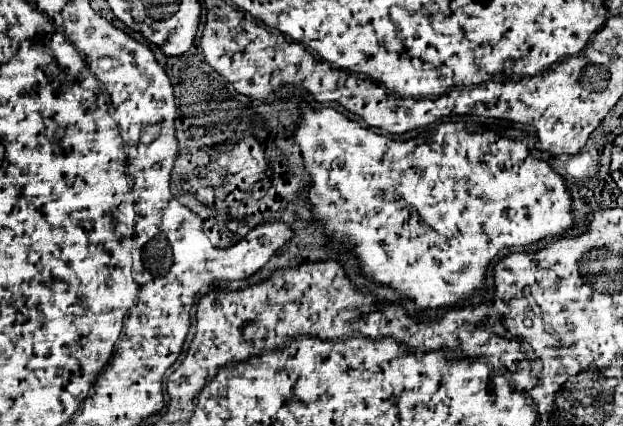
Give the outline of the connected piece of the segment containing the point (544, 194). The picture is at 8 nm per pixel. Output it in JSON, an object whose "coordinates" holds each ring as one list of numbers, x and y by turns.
{"coordinates":[[302,103,302,121,294,133,294,141,302,149,306,171,310,173,312,183,314,183,314,187,310,189,310,203,312,203,314,217,316,217,316,221,324,223,324,231,328,231,332,235,332,243,350,243,354,247,354,251,358,253,358,259,360,259,360,265,362,265,362,271,366,273,366,277,372,277,374,281,390,285,396,291,400,291,402,295,408,295,420,309,448,307,448,305,458,303,460,299,468,299,470,295,474,295,476,291,480,291,486,285,484,273,486,273,488,263,494,259,494,255,498,255,510,247,532,245,538,239,544,239,548,235,562,235,564,231,568,231,572,227,572,215,570,215,572,201,570,201,570,193,566,189,564,179,558,173,554,173,554,169,546,161,538,161,538,159,530,157,530,151,526,147,528,139,526,139,526,133,522,133,522,131,516,131,514,139,510,139,510,137,500,137,492,131,466,133,462,129,462,123,440,123,428,135,420,135,410,141,394,141,394,139,378,135,366,127,360,127,356,121,346,119,342,113,338,113,334,109,316,111,310,105]]}

